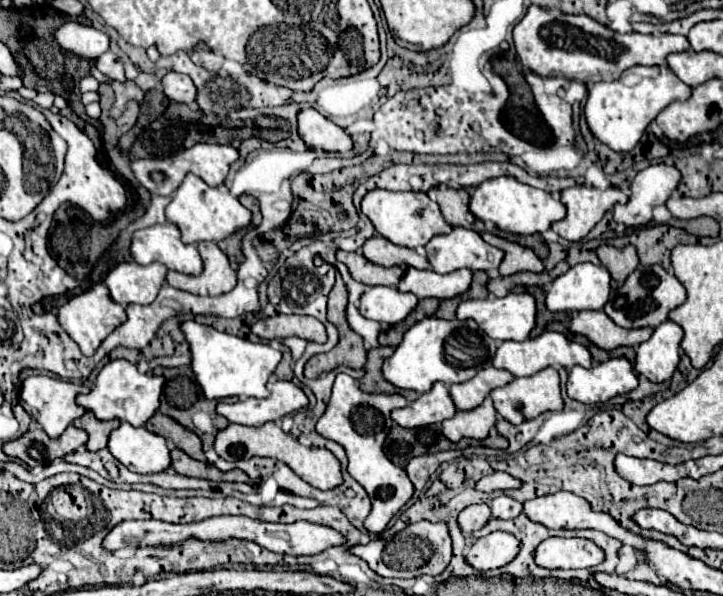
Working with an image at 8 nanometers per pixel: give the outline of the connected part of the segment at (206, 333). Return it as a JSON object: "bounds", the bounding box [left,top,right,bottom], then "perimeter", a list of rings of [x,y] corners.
{"bounds":[181,320,281,400],"perimeter":[[[193,320],[183,322],[181,330],[187,342],[191,344],[193,372],[207,398],[211,400],[221,400],[227,396],[267,398],[269,390],[265,388],[265,384],[281,360],[279,350],[275,350],[269,344],[261,344],[261,342],[255,344],[231,334],[223,334],[211,326],[203,326]]]}

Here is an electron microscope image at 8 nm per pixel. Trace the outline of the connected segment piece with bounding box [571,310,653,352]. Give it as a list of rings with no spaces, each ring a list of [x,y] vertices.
[[[585,310],[573,318],[571,332],[587,336],[593,344],[597,344],[599,348],[609,352],[609,350],[615,350],[619,346],[637,348],[641,342],[645,342],[653,334],[653,328],[625,330],[625,328],[617,326],[605,312]]]

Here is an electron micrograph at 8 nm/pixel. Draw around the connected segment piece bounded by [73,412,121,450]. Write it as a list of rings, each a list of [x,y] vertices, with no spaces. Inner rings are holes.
[[[85,412],[81,418],[77,418],[73,422],[77,428],[83,428],[87,434],[89,434],[89,440],[87,440],[87,450],[103,450],[107,446],[107,440],[109,440],[109,434],[111,430],[117,430],[119,428],[119,420],[107,420],[107,422],[101,422],[97,420],[91,412]]]

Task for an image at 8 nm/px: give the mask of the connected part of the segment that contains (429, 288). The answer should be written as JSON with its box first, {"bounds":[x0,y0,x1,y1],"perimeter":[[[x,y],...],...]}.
{"bounds":[397,268,471,300],"perimeter":[[[409,268],[397,288],[401,292],[411,292],[417,298],[437,298],[447,300],[461,296],[471,286],[471,270],[455,270],[451,274],[437,274],[433,270]]]}

